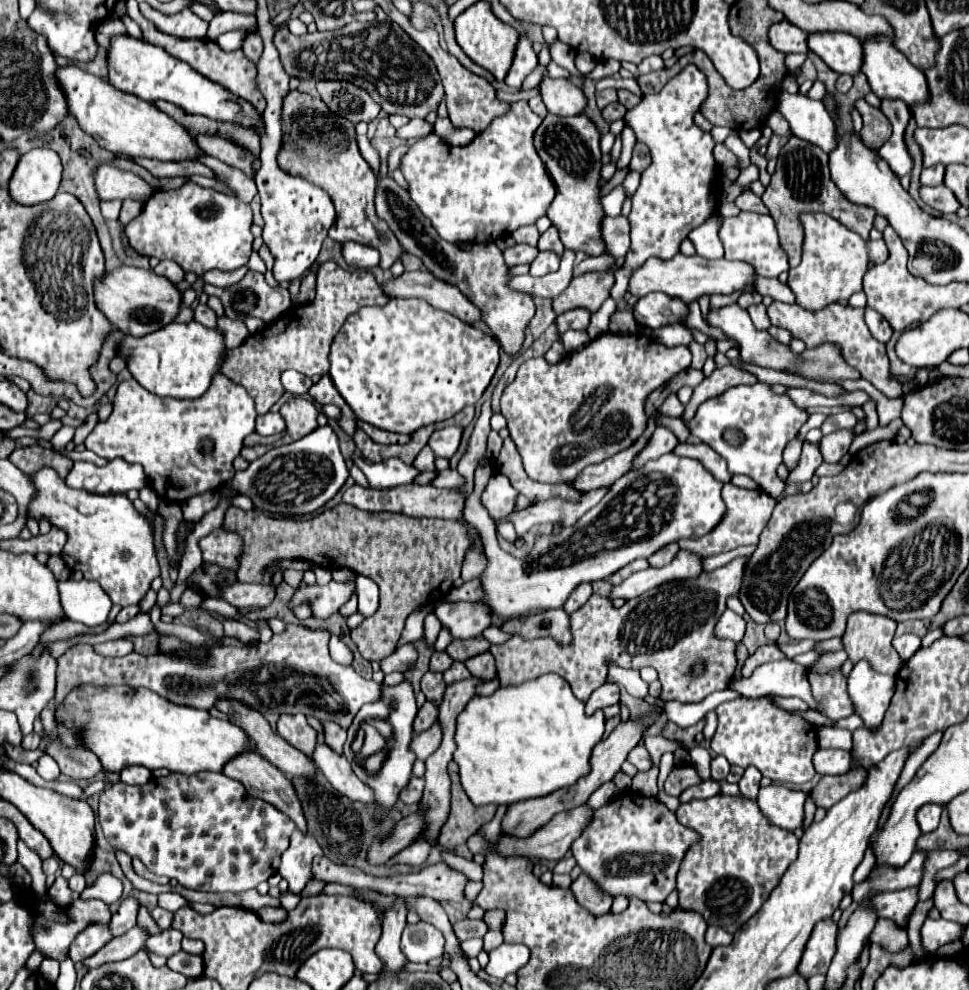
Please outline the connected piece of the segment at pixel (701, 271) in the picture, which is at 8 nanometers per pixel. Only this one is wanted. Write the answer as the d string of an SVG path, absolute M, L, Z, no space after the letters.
M677 253L673 259L665 261L659 257L651 257L645 261L629 281L629 291L637 297L643 297L651 291L661 291L671 297L681 297L683 301L691 303L697 301L703 295L715 295L715 293L733 293L733 291L745 291L745 289L755 289L755 279L757 273L753 265L745 261L727 261L727 259L703 259L699 255L685 257Z

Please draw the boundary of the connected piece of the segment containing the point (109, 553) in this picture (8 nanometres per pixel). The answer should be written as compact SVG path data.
M41 469L30 475L37 487L37 497L28 509L28 517L37 522L46 517L51 525L67 531L69 541L61 557L71 571L79 569L87 580L97 581L113 603L137 605L149 589L149 583L160 576L153 525L121 495L93 495L89 491L71 489L53 469Z

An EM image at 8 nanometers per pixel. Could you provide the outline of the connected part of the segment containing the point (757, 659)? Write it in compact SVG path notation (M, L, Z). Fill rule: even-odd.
M763 645L745 661L741 673L743 673L743 677L749 677L759 665L769 663L769 661L781 661L781 659L785 659L785 655L775 645Z

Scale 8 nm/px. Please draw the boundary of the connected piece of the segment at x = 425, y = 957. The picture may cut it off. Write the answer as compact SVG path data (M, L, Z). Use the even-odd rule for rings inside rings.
M425 921L407 925L401 937L401 951L411 963L429 963L431 959L441 957L443 945L443 933Z

